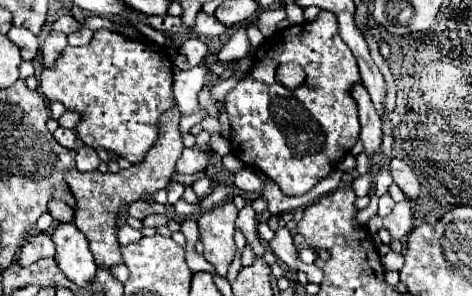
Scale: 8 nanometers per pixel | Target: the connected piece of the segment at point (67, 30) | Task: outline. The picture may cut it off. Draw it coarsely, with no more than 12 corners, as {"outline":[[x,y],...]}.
{"outline":[[61,16],[51,24],[51,32],[71,34],[81,24],[73,16]]}

